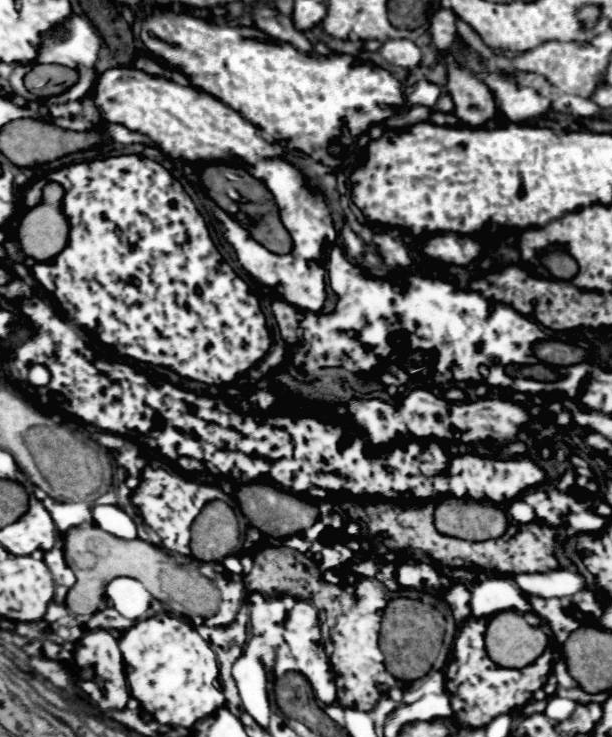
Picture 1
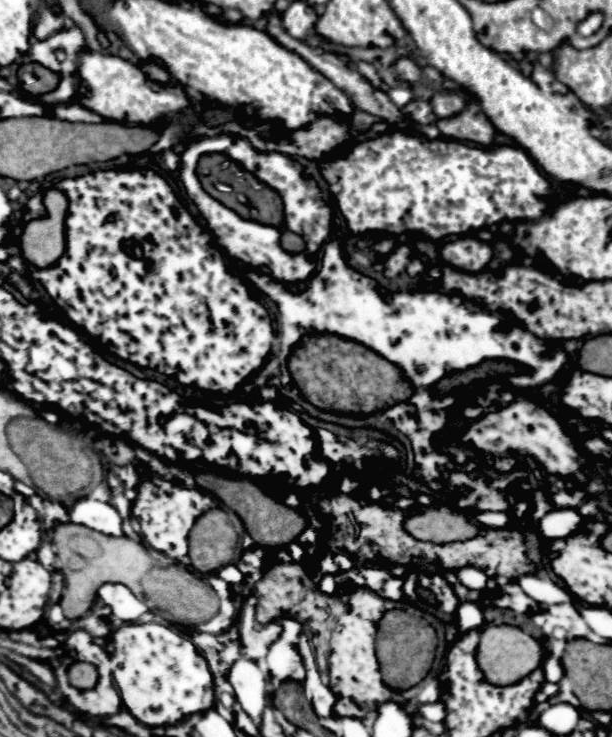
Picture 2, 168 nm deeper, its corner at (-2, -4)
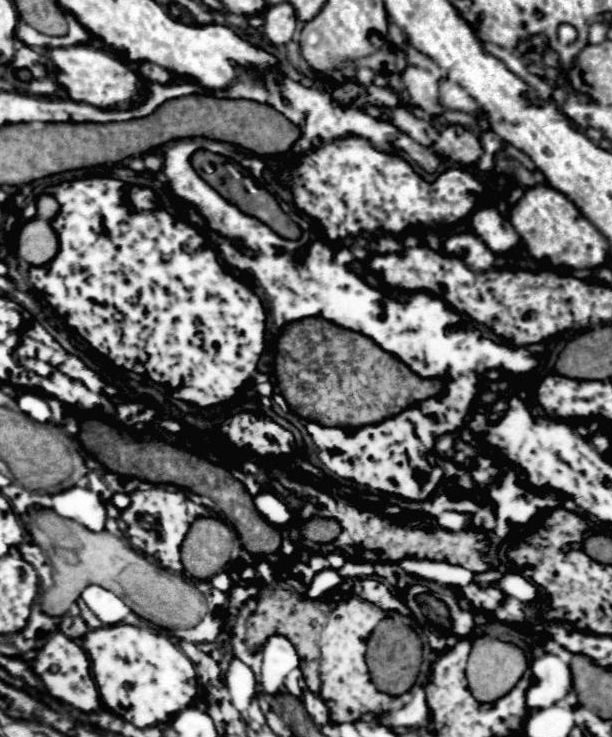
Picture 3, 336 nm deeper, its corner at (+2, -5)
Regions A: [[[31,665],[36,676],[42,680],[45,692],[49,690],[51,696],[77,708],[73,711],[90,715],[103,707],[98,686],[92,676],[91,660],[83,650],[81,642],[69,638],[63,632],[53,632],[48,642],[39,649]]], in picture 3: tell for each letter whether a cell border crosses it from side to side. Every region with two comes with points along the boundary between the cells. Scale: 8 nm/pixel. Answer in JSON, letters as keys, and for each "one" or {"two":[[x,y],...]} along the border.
{"A":"one"}

